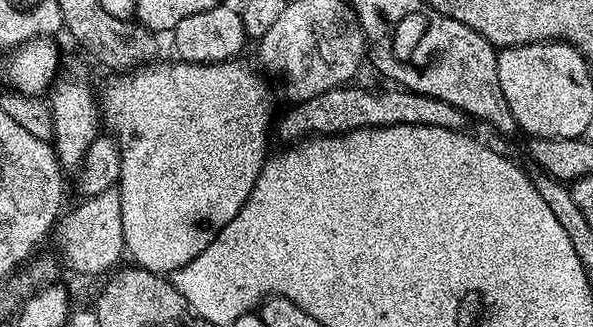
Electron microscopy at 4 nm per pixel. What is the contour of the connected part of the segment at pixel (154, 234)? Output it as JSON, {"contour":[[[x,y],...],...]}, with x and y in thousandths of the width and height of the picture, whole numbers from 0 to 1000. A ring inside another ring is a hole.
{"contour":[[[411,180],[378,183],[368,196],[265,196],[253,190],[239,205],[219,217],[216,226],[191,226],[179,251],[177,272],[167,281],[167,355],[180,388],[182,413],[196,428],[204,474],[204,547],[201,584],[204,590],[204,627],[207,630],[207,728],[214,783],[226,810],[234,820],[246,820],[266,838],[290,838],[300,820],[307,820],[315,801],[322,801],[373,709],[373,697],[417,618],[423,581],[430,569],[430,544],[437,544],[440,508],[450,486],[454,453],[454,404],[457,416],[457,382],[462,376],[460,355],[460,281],[447,260],[449,235],[432,205],[411,196]]]}

